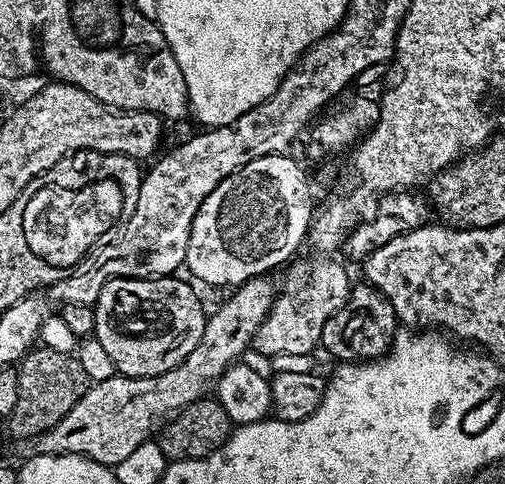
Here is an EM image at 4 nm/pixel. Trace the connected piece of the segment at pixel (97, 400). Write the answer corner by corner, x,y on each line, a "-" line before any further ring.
268,274
255,275
252,279
242,283
232,292
233,295
217,312
210,314
205,321
201,343
187,353
187,357
175,369
167,369
167,373
159,373
155,377
127,377
114,374
110,379
94,382
75,401
75,405
62,419
51,429
33,436
28,440
28,454
34,455
82,455
93,459
96,463
103,463
107,467
115,468
117,463
130,456
132,452
143,442
151,439
151,436
170,417
182,412
190,403
202,398
205,391
214,386
218,377
233,363
242,358
245,350
250,350
252,341
257,335
257,330
263,325
263,321
273,308
273,300
277,298
278,284
269,280

